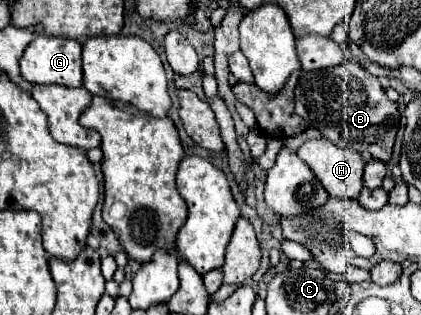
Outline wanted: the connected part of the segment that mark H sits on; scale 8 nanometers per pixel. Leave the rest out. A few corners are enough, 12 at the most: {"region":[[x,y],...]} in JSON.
{"region":[[328,139],[298,149],[332,197],[360,195],[360,153]]}

